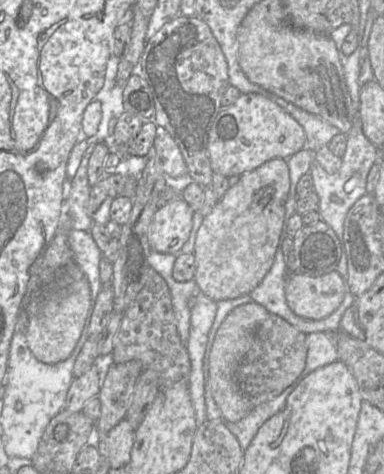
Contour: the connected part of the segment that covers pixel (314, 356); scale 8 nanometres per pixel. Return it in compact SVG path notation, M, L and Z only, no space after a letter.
M316 332L306 334L306 365L296 381L302 381L314 370L338 360L338 353L334 344L334 333L335 332Z

